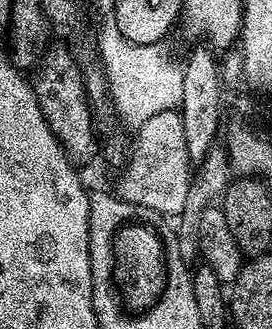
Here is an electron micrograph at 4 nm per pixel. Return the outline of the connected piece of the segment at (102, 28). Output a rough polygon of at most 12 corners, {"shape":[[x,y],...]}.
{"shape":[[98,26],[108,98],[137,132],[178,110],[182,66],[165,45],[132,44]]}

